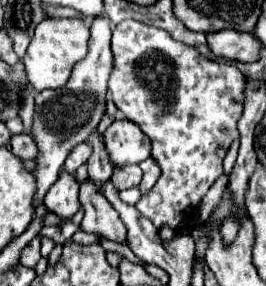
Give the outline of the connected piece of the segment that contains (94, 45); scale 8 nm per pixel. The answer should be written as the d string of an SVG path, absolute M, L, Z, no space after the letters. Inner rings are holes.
M96 17L96 21L90 23L90 51L84 61L80 61L68 85L64 89L50 89L50 91L40 91L36 93L36 113L34 113L34 141L38 147L38 167L34 171L36 177L36 195L34 195L34 205L38 205L50 185L56 181L68 153L78 145L86 141L86 123L90 121L94 111L104 113L106 105L106 85L108 77L112 71L112 51L110 51L110 35L112 27L108 17Z

